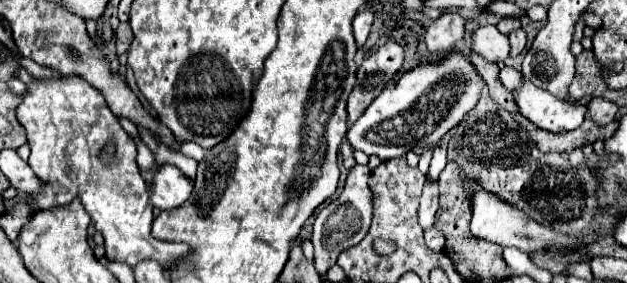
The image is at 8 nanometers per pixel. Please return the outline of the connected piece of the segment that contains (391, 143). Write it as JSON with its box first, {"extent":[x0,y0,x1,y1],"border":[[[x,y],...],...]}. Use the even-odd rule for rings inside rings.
{"extent":[345,53,483,161],"border":[[[449,53],[439,63],[421,63],[405,71],[395,89],[383,89],[353,123],[353,129],[349,127],[345,139],[353,149],[377,155],[381,161],[401,157],[407,151],[435,147],[477,105],[483,87],[483,79],[461,53]]]}

